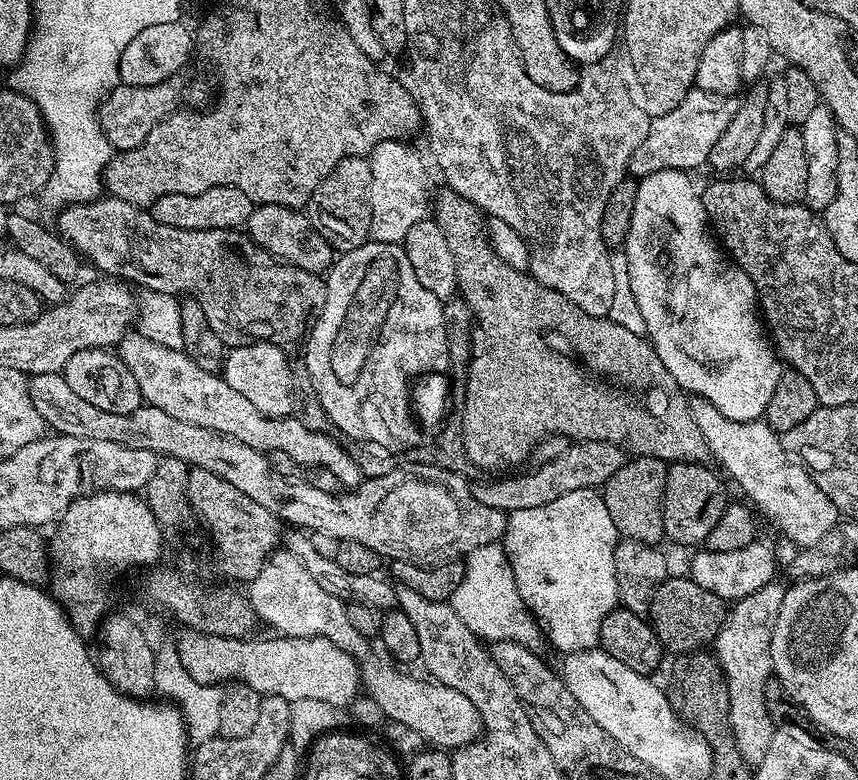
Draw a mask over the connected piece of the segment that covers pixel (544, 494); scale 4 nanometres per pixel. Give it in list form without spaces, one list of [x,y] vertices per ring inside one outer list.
[[[581,440],[568,447],[572,448],[566,449],[561,456],[546,461],[532,473],[524,472],[521,476],[504,474],[499,478],[484,478],[488,480],[482,481],[481,484],[473,483],[474,498],[505,514],[514,510],[530,510],[530,506],[546,506],[546,502],[554,502],[554,498],[570,494],[570,490],[599,489],[608,481],[610,474],[615,474],[624,465],[626,459],[625,449],[610,442]]]

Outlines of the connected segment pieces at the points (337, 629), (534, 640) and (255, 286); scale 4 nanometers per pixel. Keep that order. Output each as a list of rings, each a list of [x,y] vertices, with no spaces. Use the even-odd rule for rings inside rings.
[[[277,550],[264,561],[257,576],[246,588],[249,603],[257,612],[260,622],[269,624],[281,636],[317,636],[334,642],[351,654],[360,666],[362,688],[372,696],[392,722],[402,722],[418,730],[429,745],[440,750],[455,750],[473,744],[482,735],[478,710],[458,690],[445,684],[437,684],[431,678],[419,680],[407,676],[395,663],[379,660],[372,653],[369,637],[358,634],[350,618],[346,618],[345,603],[331,594],[326,594],[302,562],[287,550]],[[388,663],[388,664],[387,664]],[[402,671],[402,672],[399,672]]]
[[[503,543],[487,544],[468,553],[463,566],[464,577],[450,601],[454,614],[458,614],[474,635],[485,642],[509,640],[533,650],[539,649],[540,640],[542,644],[540,624],[522,602],[522,594],[518,594],[514,570],[504,552]]]
[[[111,194],[89,200],[86,204],[69,204],[59,216],[59,231],[64,239],[81,257],[88,259],[89,256],[93,264],[102,271],[99,273],[110,278],[121,278],[126,282],[134,280],[138,284],[145,284],[143,287],[149,292],[194,294],[201,303],[211,329],[228,348],[237,348],[239,344],[256,341],[277,344],[285,350],[291,349],[291,344],[299,345],[306,336],[306,328],[300,324],[292,324],[288,317],[292,304],[319,306],[326,302],[328,285],[319,275],[281,262],[240,230],[182,230],[178,226],[162,226],[162,222],[151,211]]]

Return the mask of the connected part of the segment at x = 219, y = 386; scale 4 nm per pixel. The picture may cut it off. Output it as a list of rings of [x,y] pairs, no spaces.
[[[130,330],[119,342],[118,355],[130,374],[134,374],[134,382],[138,382],[141,401],[153,404],[158,410],[166,410],[170,418],[182,418],[182,422],[221,432],[265,454],[285,452],[294,458],[296,465],[305,469],[331,470],[341,485],[355,486],[360,483],[360,468],[355,458],[339,444],[339,439],[306,430],[295,415],[264,416],[250,401],[242,398],[234,386],[230,386],[217,373],[202,369],[183,350],[158,346],[158,342],[150,342],[143,332]]]

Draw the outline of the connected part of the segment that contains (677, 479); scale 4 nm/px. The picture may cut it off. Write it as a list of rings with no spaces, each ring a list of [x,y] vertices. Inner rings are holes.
[[[676,462],[669,467],[664,487],[664,534],[669,541],[703,545],[710,530],[714,530],[718,523],[718,518],[722,518],[730,496],[724,493],[725,481],[721,473],[715,467],[708,466],[704,462]]]

